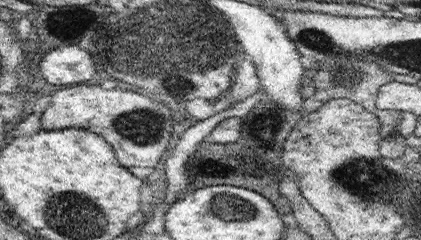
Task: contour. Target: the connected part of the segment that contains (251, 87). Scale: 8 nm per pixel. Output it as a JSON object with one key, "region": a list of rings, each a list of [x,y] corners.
{"region":[[[242,56],[236,66],[236,74],[233,76],[230,93],[227,94],[230,102],[232,102],[230,107],[250,98],[260,88],[261,82],[258,78],[258,72],[256,72],[256,66],[247,56]]]}

